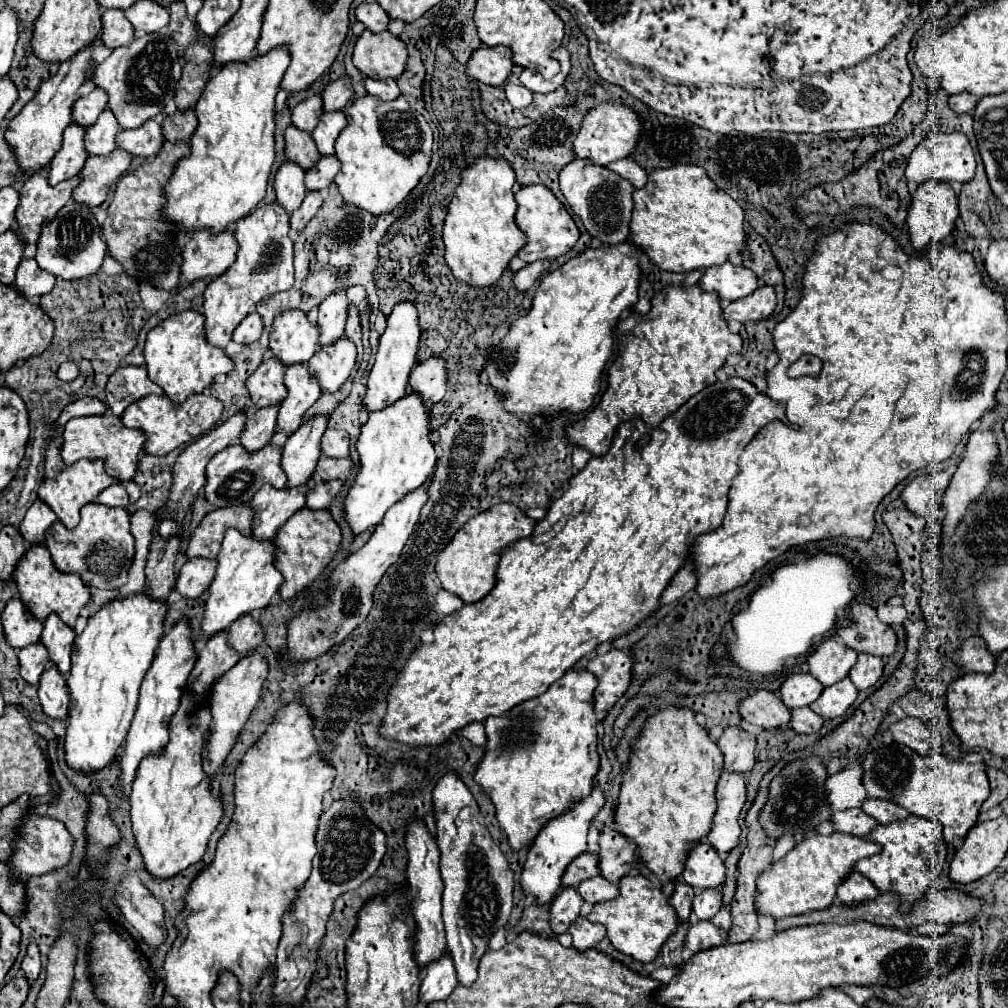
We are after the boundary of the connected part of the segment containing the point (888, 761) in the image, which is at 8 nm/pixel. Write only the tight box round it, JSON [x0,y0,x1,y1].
[862,742,990,842]

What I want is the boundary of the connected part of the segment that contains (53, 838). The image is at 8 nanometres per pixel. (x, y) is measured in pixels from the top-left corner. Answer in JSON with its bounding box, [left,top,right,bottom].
[10,816,74,878]

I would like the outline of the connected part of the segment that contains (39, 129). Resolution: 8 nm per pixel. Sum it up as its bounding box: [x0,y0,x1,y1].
[6,44,92,174]

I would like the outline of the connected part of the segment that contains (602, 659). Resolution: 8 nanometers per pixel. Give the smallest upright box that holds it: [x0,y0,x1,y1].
[586,648,632,712]

